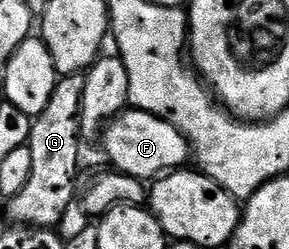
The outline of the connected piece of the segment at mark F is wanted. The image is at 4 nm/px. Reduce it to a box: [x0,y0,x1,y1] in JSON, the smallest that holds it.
[103,110,190,182]

